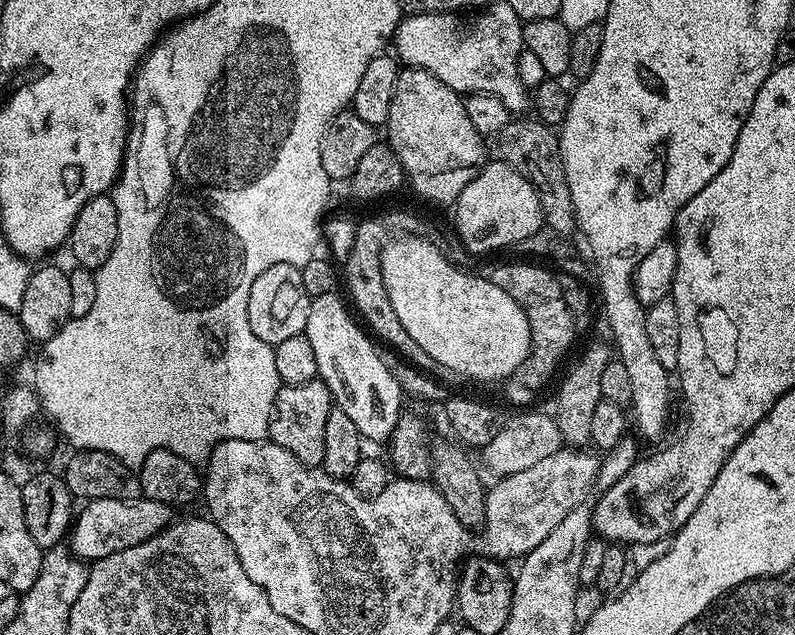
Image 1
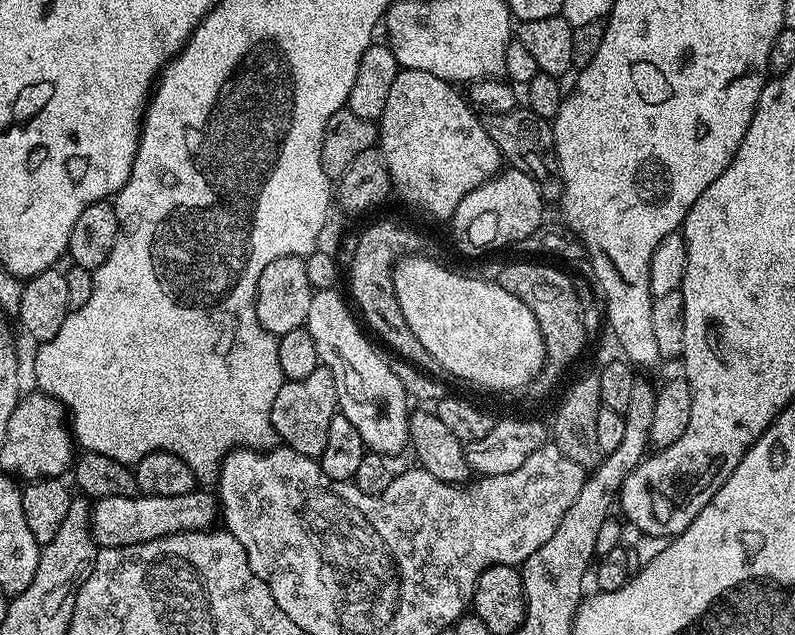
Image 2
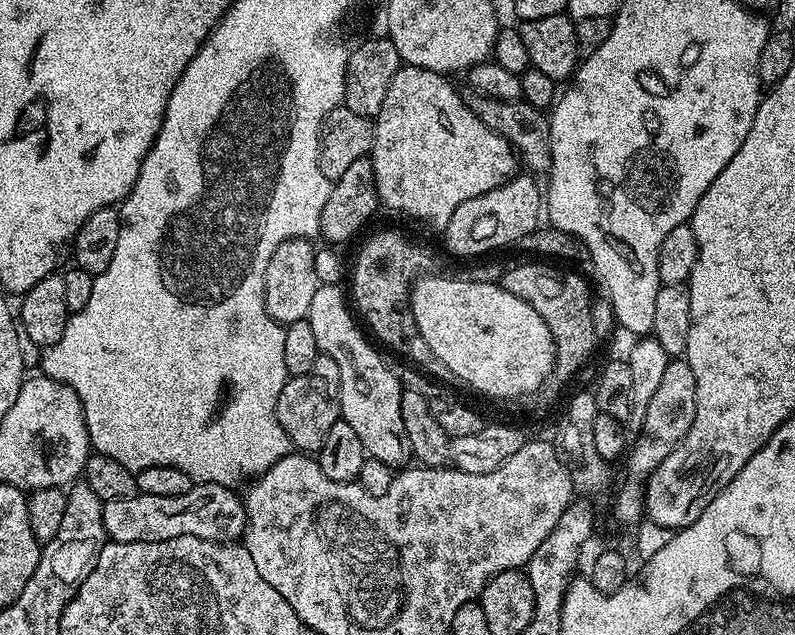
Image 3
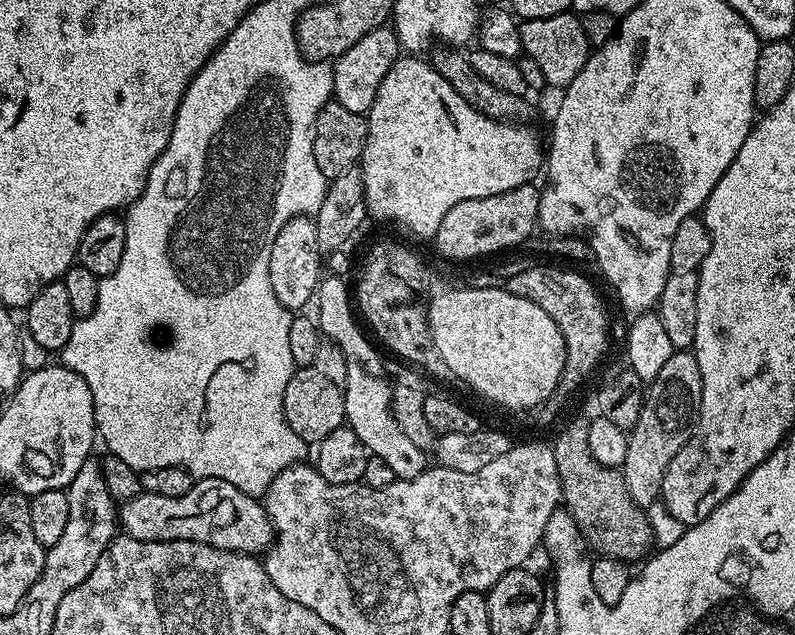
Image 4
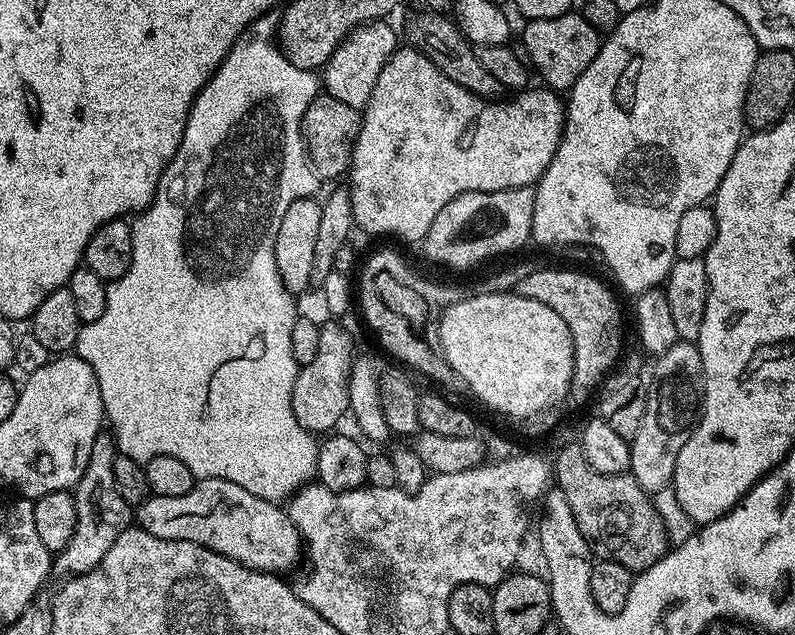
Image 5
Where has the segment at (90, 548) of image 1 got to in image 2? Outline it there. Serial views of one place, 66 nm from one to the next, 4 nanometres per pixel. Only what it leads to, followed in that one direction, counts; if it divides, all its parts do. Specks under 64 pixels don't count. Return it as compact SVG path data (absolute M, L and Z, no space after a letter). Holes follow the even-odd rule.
M208 490L178 494L178 498L158 498L137 494L130 498L102 498L91 505L92 538L100 548L121 548L173 536L179 532L208 530L218 520L218 500Z

